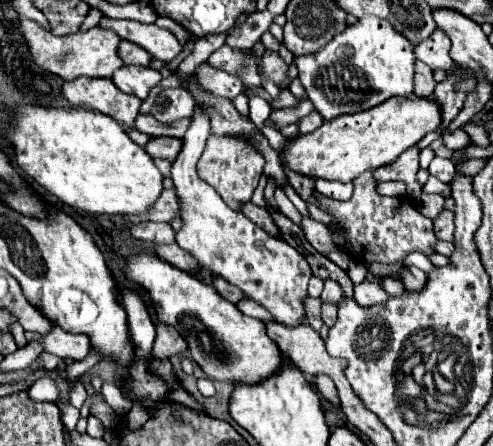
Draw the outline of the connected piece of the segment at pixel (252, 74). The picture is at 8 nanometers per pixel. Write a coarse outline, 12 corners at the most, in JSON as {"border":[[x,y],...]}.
{"border":[[215,50],[209,66],[239,72],[245,88],[261,88],[253,52]]}

